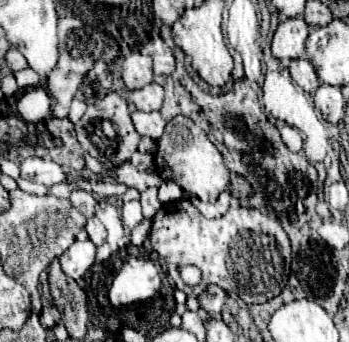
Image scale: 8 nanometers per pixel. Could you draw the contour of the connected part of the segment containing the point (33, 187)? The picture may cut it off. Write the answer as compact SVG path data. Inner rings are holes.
M18 178L16 180L18 188L21 190L30 193L30 194L35 194L35 195L46 195L48 194L48 188L45 187L44 185L40 185L36 182L28 181L23 178Z

